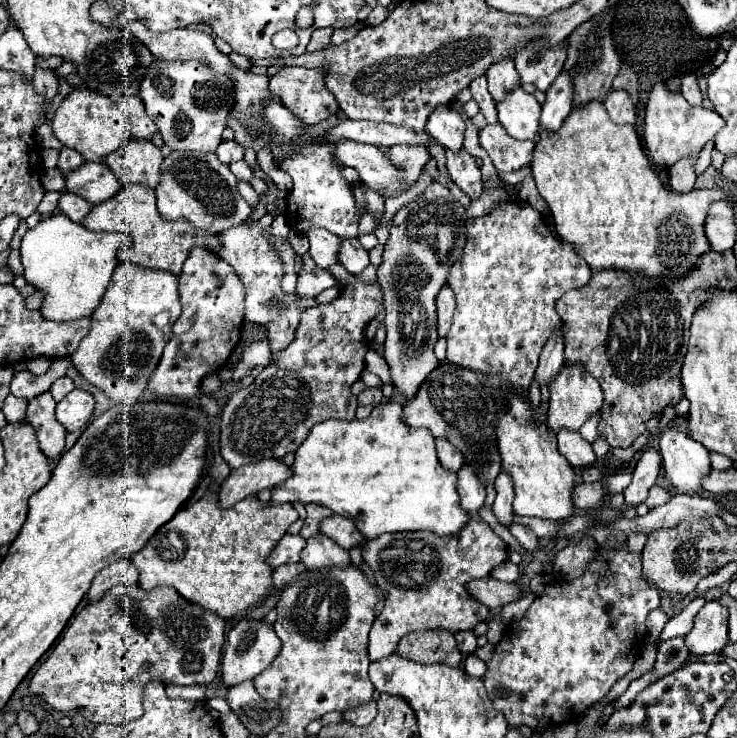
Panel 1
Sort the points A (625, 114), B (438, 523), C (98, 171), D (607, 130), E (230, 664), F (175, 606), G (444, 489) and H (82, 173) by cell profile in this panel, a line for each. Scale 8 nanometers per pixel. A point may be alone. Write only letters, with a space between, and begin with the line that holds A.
A
B G
C H
D
E
F

